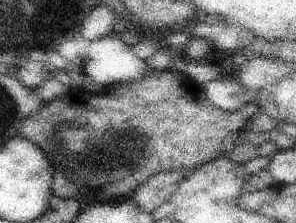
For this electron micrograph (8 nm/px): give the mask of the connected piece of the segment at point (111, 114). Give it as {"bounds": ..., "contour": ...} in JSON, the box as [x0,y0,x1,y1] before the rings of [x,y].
{"bounds":[19,70,260,206],"contour":[[[151,70],[150,74],[148,74],[148,78],[144,78],[144,80],[140,80],[140,82],[112,84],[112,86],[107,86],[100,94],[90,93],[84,88],[71,87],[66,94],[45,103],[36,114],[26,116],[26,118],[22,120],[19,134],[38,145],[40,150],[46,155],[46,158],[48,158],[48,162],[50,162],[50,166],[53,170],[53,196],[74,198],[74,200],[78,200],[80,206],[92,204],[92,202],[106,204],[106,202],[118,202],[118,200],[130,198],[130,196],[133,196],[134,192],[136,192],[136,189],[142,186],[142,183],[146,182],[148,178],[152,178],[154,174],[158,174],[158,172],[168,172],[168,170],[188,170],[191,172],[200,168],[200,166],[204,166],[206,162],[212,162],[214,158],[218,158],[218,156],[223,153],[223,140],[232,133],[237,135],[241,134],[242,131],[248,128],[250,122],[259,111],[260,105],[258,104],[258,100],[250,96],[247,103],[240,110],[226,112],[225,110],[214,106],[214,104],[208,100],[203,85],[198,84],[186,73],[174,70],[165,70],[164,72]]]}

